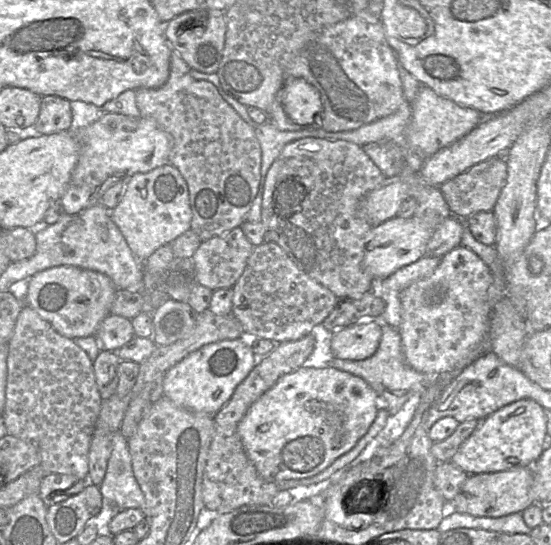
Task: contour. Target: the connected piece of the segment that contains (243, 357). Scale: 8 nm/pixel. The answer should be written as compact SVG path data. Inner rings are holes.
M244 334L240 339L211 343L190 353L165 373L163 396L180 408L214 416L229 401L237 386L248 376L254 366L254 354L250 348L250 340Z

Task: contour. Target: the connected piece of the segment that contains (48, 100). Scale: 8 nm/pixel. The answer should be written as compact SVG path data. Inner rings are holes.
M43 96L41 98L39 116L34 125L40 134L48 135L68 131L71 123L70 101L58 96Z

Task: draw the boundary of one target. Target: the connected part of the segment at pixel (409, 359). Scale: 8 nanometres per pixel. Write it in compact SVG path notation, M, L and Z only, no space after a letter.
M459 245L440 259L431 275L412 283L401 292L401 322L398 332L405 361L411 368L425 375L449 373L458 369L460 360L467 356L473 345L488 337L492 314L488 297L491 282L489 266L470 249Z

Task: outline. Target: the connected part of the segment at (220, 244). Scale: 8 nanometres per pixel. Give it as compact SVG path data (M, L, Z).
M241 228L201 242L191 258L194 266L194 283L210 289L212 293L220 289L232 289L243 274L253 248Z

